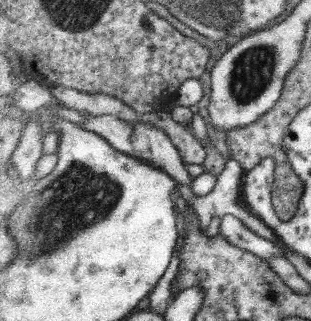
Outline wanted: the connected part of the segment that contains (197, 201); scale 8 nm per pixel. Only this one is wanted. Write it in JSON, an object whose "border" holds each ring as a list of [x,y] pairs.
{"border":[[[229,158],[224,165],[222,171],[216,176],[214,186],[211,191],[205,195],[196,195],[192,193],[189,185],[184,185],[184,183],[176,182],[176,191],[179,195],[189,203],[193,205],[196,215],[198,215],[198,221],[200,221],[200,230],[202,232],[206,229],[212,217],[219,217],[223,219],[225,216],[232,215],[241,219],[252,231],[258,233],[262,237],[269,239],[270,241],[275,241],[279,238],[277,233],[266,225],[264,220],[261,220],[258,216],[251,214],[248,210],[245,210],[241,203],[239,202],[239,189],[241,189],[241,179],[243,179],[243,167],[240,165],[239,161],[233,158]]]}

